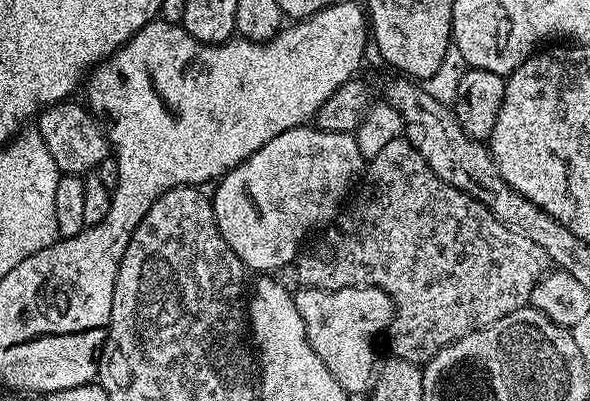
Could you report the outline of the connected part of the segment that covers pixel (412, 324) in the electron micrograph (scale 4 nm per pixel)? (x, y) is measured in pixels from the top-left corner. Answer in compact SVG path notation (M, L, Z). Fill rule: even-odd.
M400 136L389 140L389 144L385 144L385 148L381 148L381 152L377 152L377 156L373 156L366 163L361 175L361 185L358 187L359 195L357 195L357 190L354 197L350 199L351 207L349 207L349 202L346 209L318 235L320 236L319 242L313 243L311 247L308 245L300 249L294 264L297 268L297 275L300 277L301 287L312 286L318 290L340 290L350 286L376 286L384 290L395 306L395 315L391 318L391 325L385 331L385 342L387 338L388 344L391 345L390 353L401 360L426 364L450 342L464 338L466 334L472 334L474 330L484 330L489 324L528 305L533 288L542 280L544 274L552 269L553 263L545 252L545 248L541 248L541 244L533 244L529 236L521 236L516 230L511 230L505 224L501 224L501 220L497 220L493 212L489 212L489 208L485 208L485 204L481 204L473 196L445 184L445 180L441 180L441 176L437 176L437 172L433 172L433 168L425 164L420 147L410 146L405 139L406 137Z

